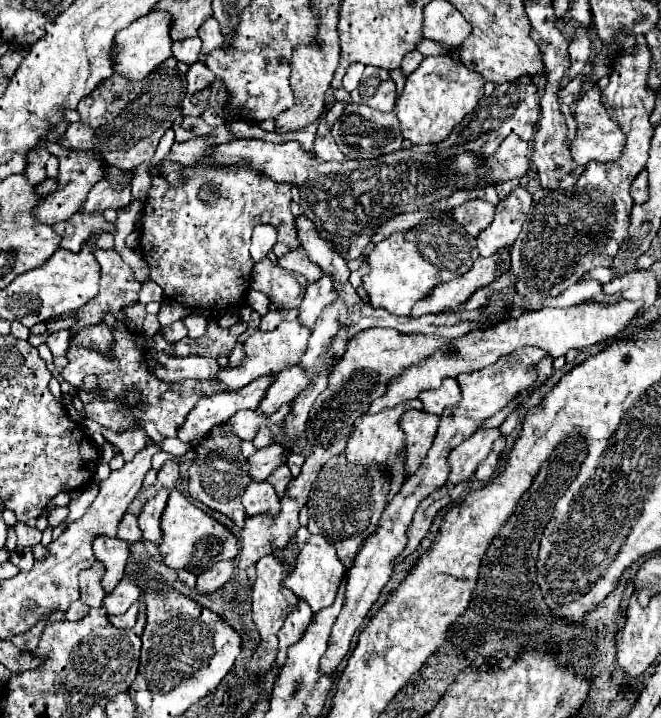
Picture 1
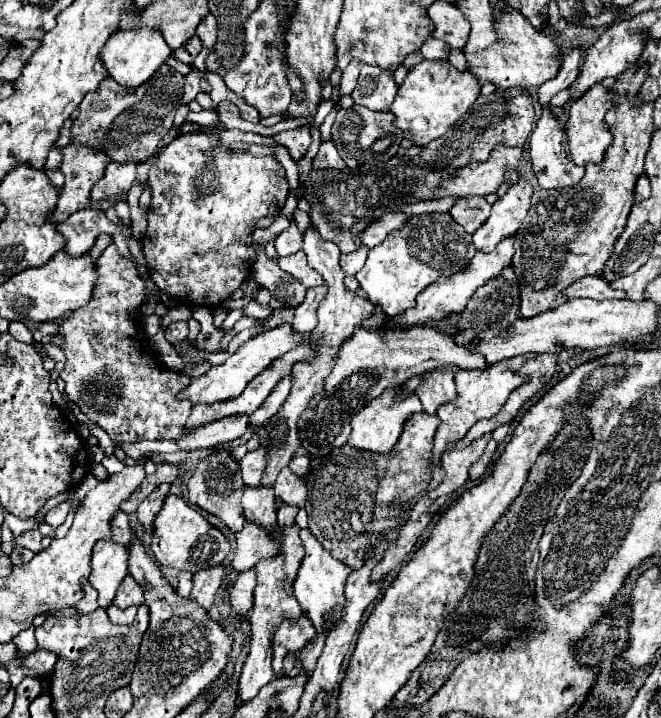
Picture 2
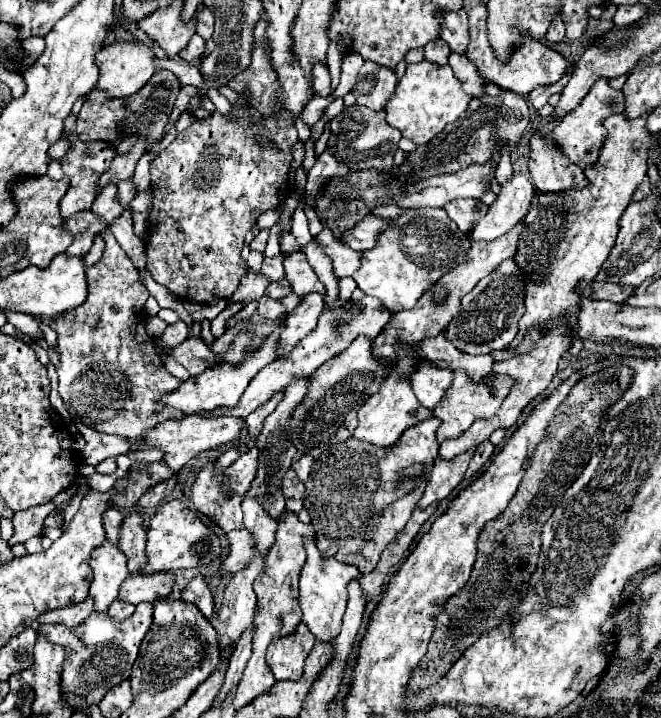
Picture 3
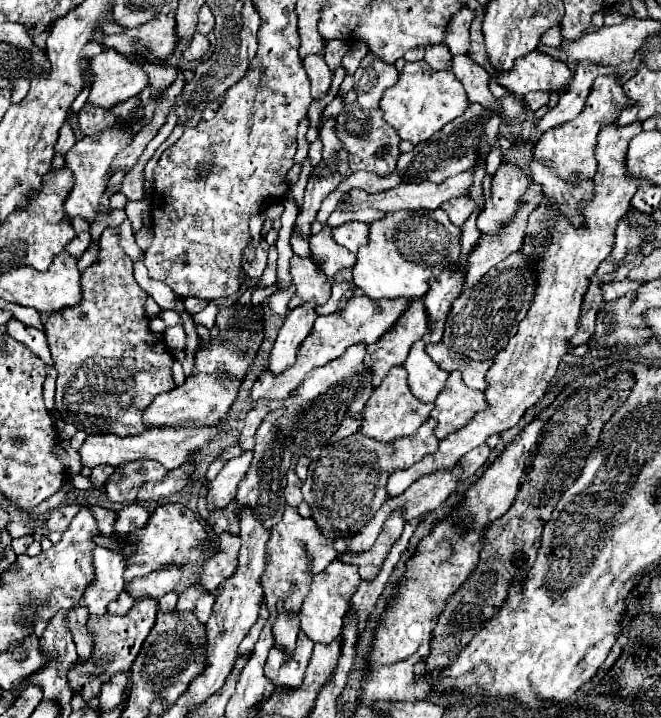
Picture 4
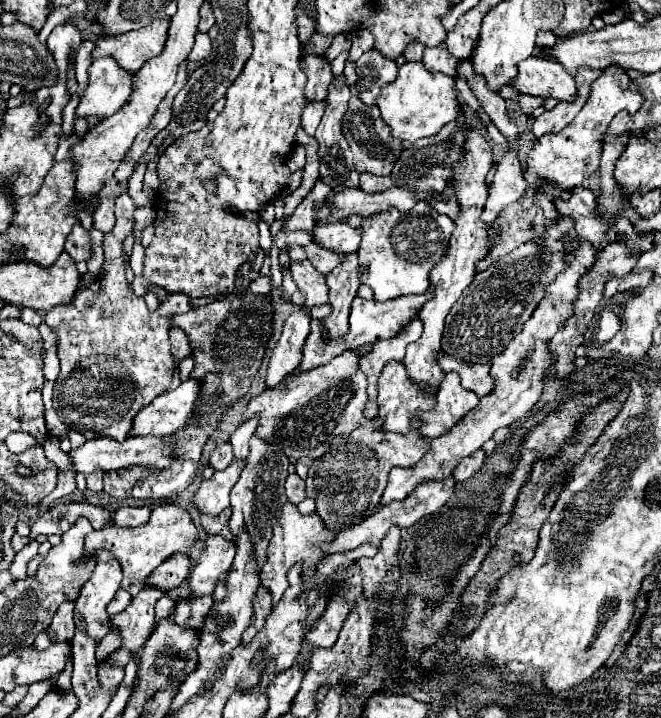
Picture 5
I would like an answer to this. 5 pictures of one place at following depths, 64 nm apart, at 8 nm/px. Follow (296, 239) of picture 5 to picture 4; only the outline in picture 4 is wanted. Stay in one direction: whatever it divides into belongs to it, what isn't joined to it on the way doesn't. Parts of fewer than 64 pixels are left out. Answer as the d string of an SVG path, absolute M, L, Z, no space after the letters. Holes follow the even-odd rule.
M320 164L318 168L314 168L306 192L304 192L304 204L298 212L298 218L294 222L294 232L298 232L302 238L310 238L310 226L316 220L316 212L322 204L322 200L340 184L338 176L332 176L332 172L328 172L328 168L324 164Z

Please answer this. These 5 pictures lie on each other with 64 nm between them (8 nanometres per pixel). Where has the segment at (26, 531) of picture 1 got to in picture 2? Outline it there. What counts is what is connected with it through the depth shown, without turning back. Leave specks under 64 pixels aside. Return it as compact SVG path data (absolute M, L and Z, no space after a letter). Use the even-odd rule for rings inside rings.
M38 530L25 532L16 538L16 544L24 548L30 549L34 553L42 550L41 540L43 536Z

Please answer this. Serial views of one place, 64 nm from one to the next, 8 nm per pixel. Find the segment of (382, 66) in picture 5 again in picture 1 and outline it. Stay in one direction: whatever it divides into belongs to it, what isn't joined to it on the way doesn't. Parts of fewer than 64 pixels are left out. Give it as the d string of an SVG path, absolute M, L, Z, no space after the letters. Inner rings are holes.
M366 66L358 90L354 90L350 96L356 104L366 104L374 110L392 112L396 102L396 84L390 78L388 70Z

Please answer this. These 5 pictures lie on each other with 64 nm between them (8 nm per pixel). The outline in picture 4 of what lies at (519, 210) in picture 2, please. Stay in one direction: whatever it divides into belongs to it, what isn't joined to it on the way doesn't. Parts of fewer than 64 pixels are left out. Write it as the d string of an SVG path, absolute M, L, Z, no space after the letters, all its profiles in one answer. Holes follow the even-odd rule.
M504 160L492 178L492 194L478 216L478 228L488 234L510 222L518 210L518 198L528 186L530 180L524 170L516 162Z

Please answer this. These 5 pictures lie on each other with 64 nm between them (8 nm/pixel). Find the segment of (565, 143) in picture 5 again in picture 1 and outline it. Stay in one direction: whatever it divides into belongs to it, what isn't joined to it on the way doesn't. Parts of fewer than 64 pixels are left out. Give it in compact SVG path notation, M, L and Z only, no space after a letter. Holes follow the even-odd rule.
M598 86L586 90L582 100L576 102L574 118L576 118L578 128L576 128L576 138L572 142L572 158L574 158L576 164L586 166L592 160L596 160L596 162L610 162L610 160L616 160L622 154L624 144L626 144L626 136L622 134L618 124L612 120L612 116L604 110L602 90Z

